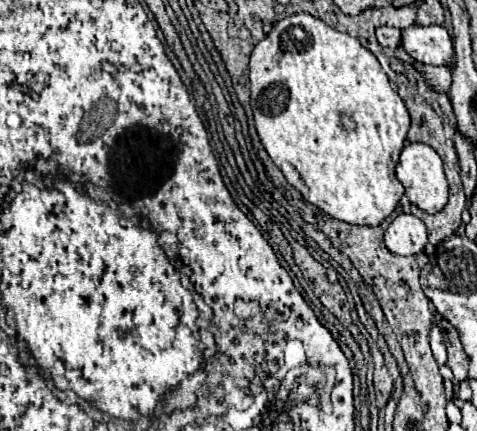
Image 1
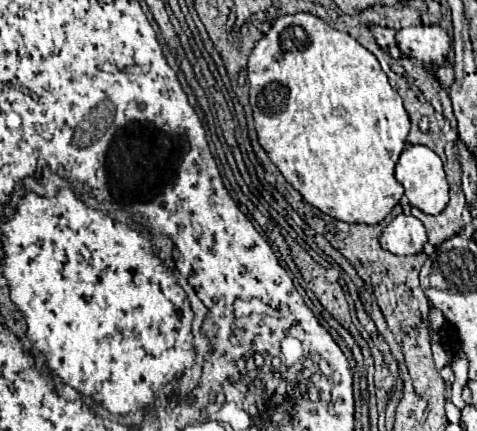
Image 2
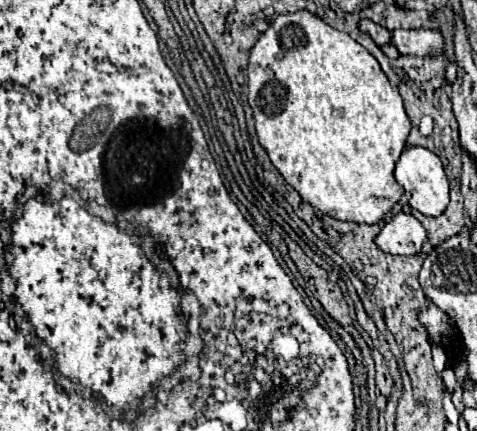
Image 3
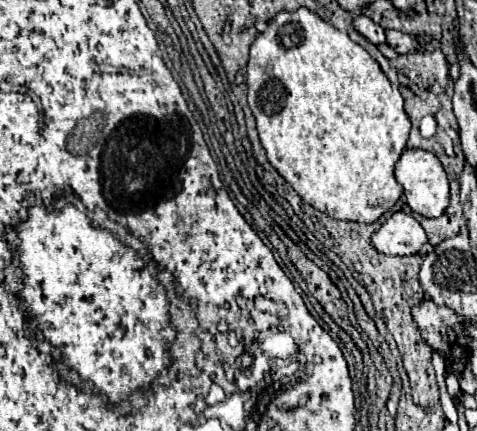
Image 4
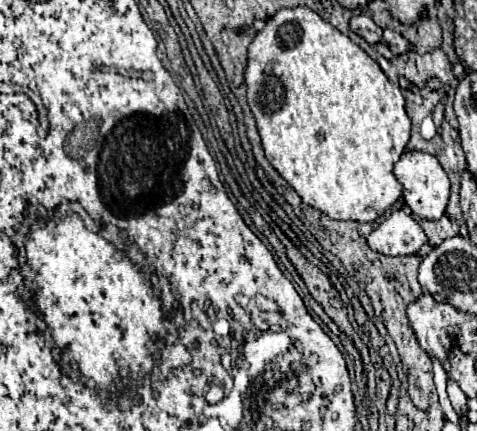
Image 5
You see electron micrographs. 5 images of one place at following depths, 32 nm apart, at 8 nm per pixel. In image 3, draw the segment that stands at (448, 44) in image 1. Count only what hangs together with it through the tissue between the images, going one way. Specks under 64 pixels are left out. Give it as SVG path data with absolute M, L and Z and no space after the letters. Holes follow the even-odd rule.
M392 30L392 46L396 46L400 54L428 56L432 52L442 52L444 38L440 32L432 30Z

